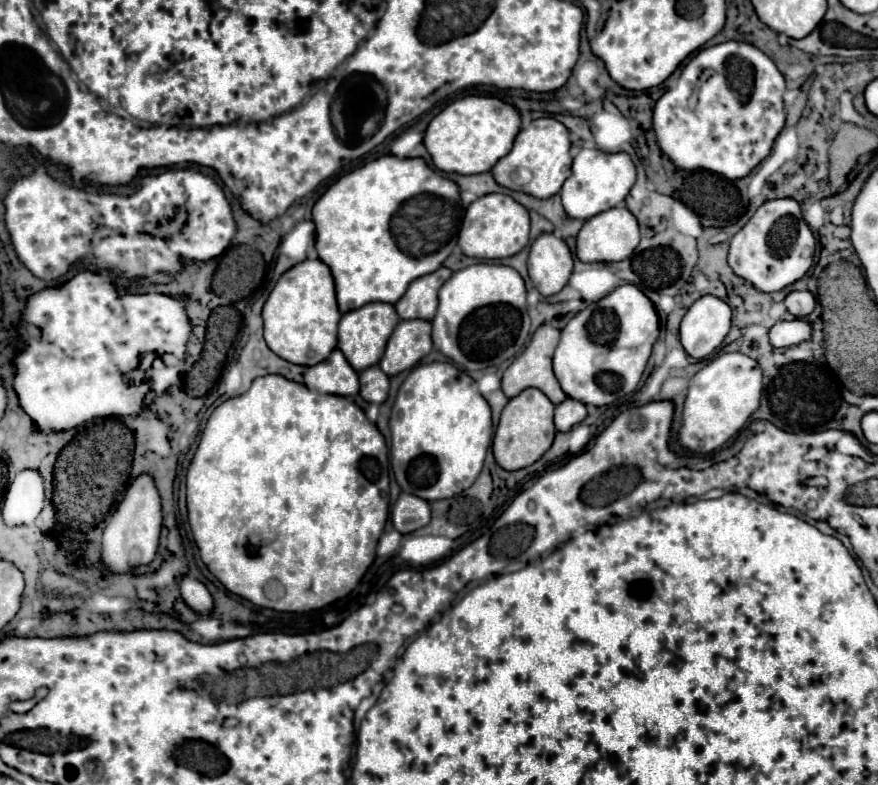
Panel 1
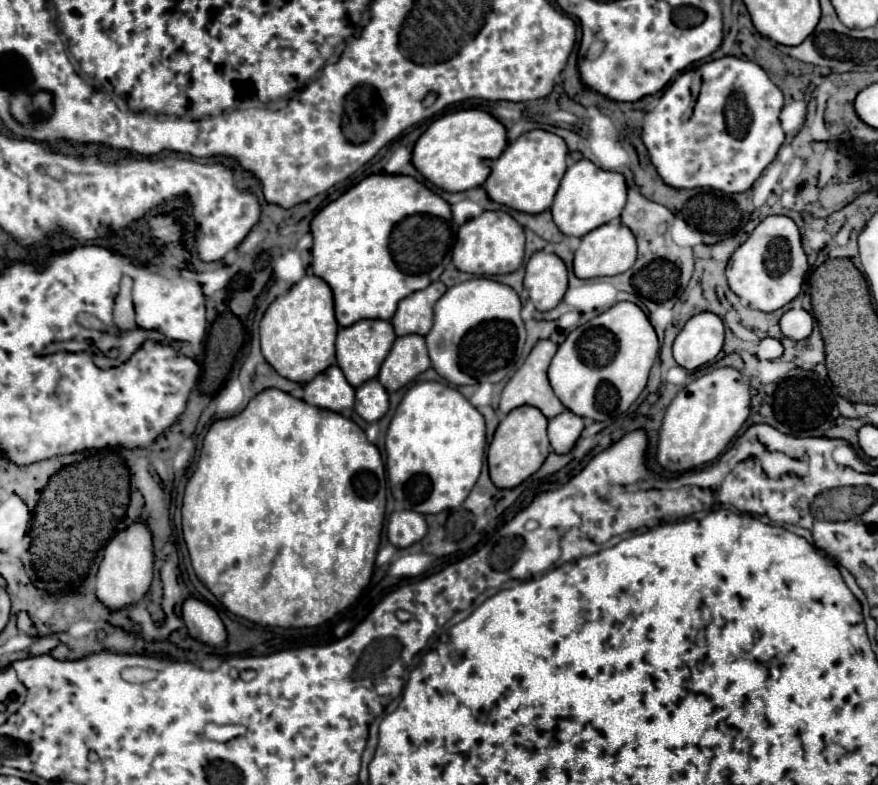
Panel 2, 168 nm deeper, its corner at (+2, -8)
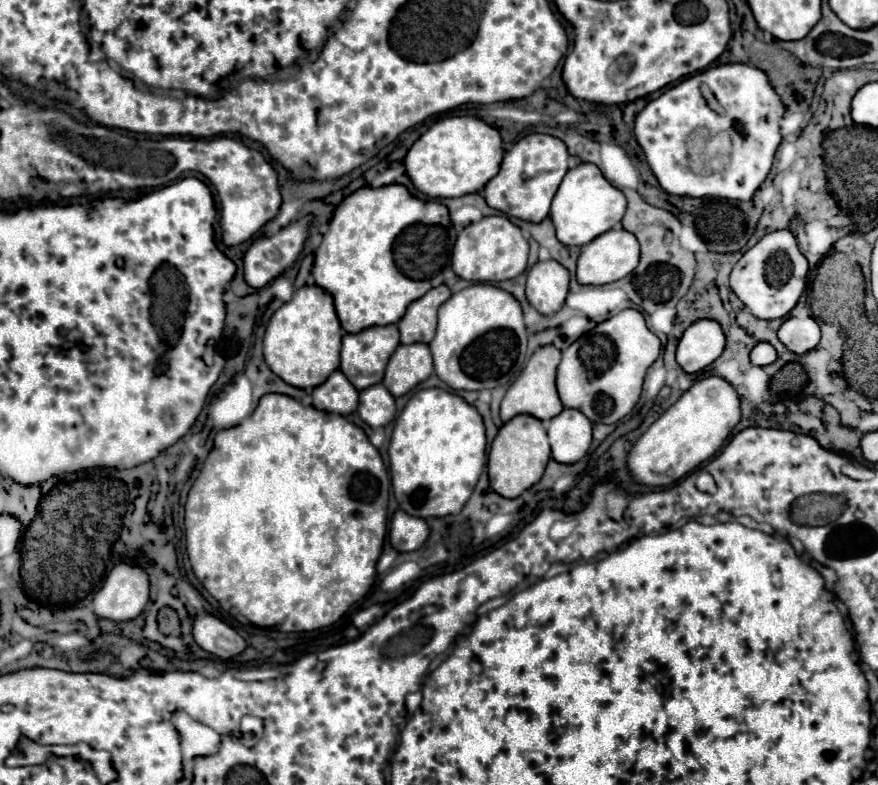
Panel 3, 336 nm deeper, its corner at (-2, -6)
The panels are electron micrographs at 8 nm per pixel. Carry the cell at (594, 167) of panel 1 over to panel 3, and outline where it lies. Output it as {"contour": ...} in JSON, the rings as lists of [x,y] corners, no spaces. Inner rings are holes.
{"contour":[[[579,164],[577,168],[565,174],[553,198],[549,216],[555,224],[559,242],[567,246],[583,246],[597,238],[599,234],[617,228],[621,224],[625,208],[627,208],[625,194],[619,188],[615,188],[595,164]]]}

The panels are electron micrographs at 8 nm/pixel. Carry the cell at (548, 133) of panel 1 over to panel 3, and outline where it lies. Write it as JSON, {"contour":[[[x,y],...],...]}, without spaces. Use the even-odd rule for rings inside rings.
{"contour":[[[529,134],[505,152],[501,170],[485,184],[483,196],[491,208],[497,208],[507,216],[515,216],[527,222],[541,222],[547,218],[551,200],[569,170],[567,160],[569,152],[563,140],[549,134]]]}

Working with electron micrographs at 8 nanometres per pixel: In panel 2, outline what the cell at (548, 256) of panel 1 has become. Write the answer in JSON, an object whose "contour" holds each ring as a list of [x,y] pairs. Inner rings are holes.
{"contour":[[[535,252],[525,266],[525,288],[539,312],[553,310],[567,290],[567,268],[555,254]]]}

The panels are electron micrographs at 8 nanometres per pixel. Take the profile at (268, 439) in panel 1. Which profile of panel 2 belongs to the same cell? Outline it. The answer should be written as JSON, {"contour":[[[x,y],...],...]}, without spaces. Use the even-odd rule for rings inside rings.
{"contour":[[[263,390],[257,394],[247,408],[227,420],[217,420],[201,448],[201,456],[197,462],[197,470],[187,482],[185,498],[183,498],[183,538],[189,550],[189,558],[197,578],[207,586],[207,590],[235,616],[251,620],[261,626],[279,626],[279,628],[307,628],[319,626],[331,620],[335,614],[345,610],[361,590],[369,584],[377,546],[381,540],[381,528],[385,520],[385,466],[381,462],[381,454],[377,446],[367,442],[365,432],[349,418],[343,418],[331,410],[319,410],[303,400],[293,398],[291,394],[283,394],[281,390]]]}

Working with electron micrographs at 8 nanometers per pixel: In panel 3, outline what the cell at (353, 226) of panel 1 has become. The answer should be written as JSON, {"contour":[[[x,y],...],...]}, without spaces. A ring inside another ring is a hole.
{"contour":[[[387,184],[381,188],[363,186],[347,196],[335,208],[313,264],[315,284],[333,296],[335,312],[343,330],[355,334],[369,326],[395,324],[403,318],[413,300],[439,286],[443,282],[443,270],[449,266],[449,230],[451,218],[447,206],[437,200],[415,198],[403,184]]]}

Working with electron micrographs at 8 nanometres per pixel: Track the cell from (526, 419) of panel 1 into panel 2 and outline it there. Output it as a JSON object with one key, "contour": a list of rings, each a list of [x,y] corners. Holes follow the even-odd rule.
{"contour":[[[519,406],[511,410],[505,420],[497,426],[493,442],[487,450],[489,476],[497,488],[515,488],[531,474],[535,474],[549,454],[547,440],[547,418],[533,406]]]}

